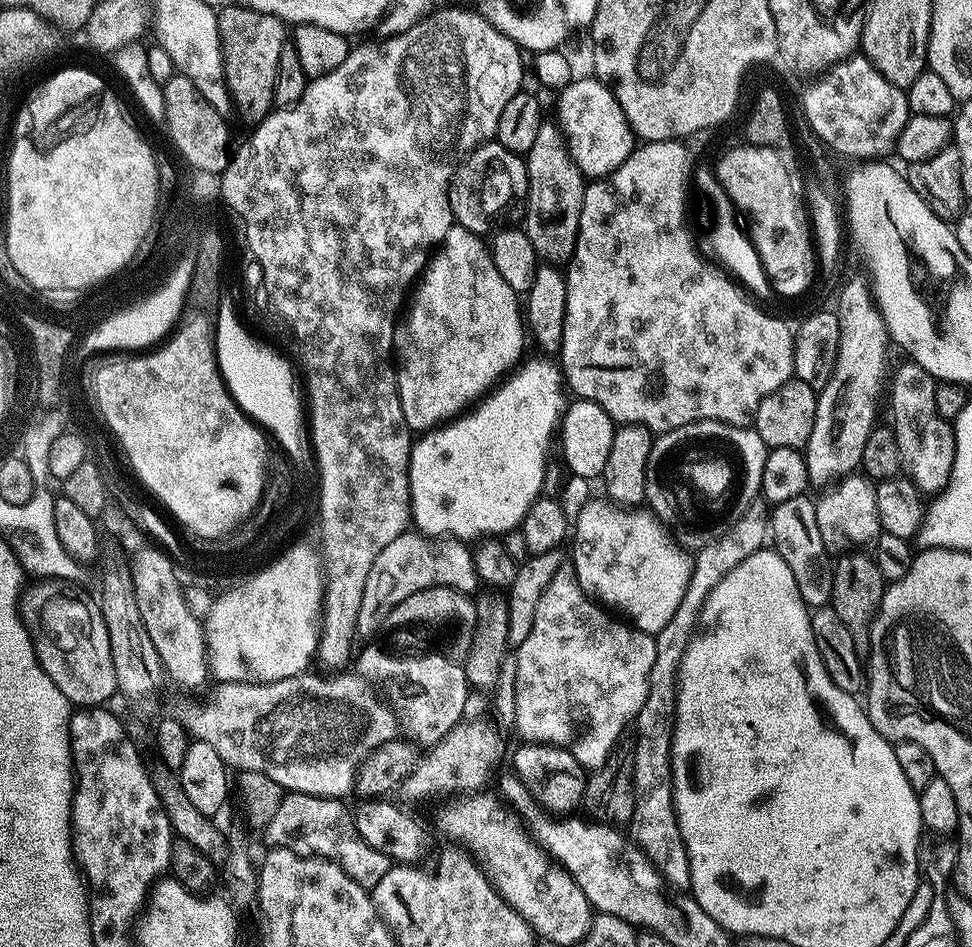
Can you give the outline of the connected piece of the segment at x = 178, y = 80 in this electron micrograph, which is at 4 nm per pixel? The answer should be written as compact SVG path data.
M179 74L171 76L163 84L164 89L164 119L168 124L168 136L172 139L174 147L180 151L180 156L189 165L189 169L197 172L223 173L228 168L230 159L230 148L228 152L228 143L232 136L228 133L228 120L190 82L190 78Z

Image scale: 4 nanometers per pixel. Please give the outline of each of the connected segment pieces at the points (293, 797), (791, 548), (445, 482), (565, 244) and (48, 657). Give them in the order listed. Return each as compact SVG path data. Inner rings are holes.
M288 792L267 826L268 844L273 848L294 850L300 856L321 856L332 860L350 878L371 890L394 867L394 862L382 850L374 850L360 837L352 821L352 813L345 801L331 796L315 796Z
M807 495L790 498L790 502L782 502L771 509L770 540L782 562L790 566L790 574L794 574L798 594L802 594L802 602L806 602L809 609L815 610L829 607L832 598L834 560L833 557L828 557L831 555L822 542L822 530L818 530L816 505L808 499Z
M526 360L511 374L505 375L475 406L469 407L463 414L447 421L443 426L437 426L423 433L413 443L412 453L408 456L408 498L410 501L410 520L417 533L428 538L451 538L456 542L471 542L470 540L476 540L479 536L497 536L500 538L507 532L519 529L524 523L524 515L530 510L535 500L540 499L545 491L544 475L548 472L548 443L551 440L553 443L566 409L566 399L564 400L566 381L559 363L552 361L551 364L548 360Z
M541 122L538 134L534 137L534 146L530 146L526 154L524 166L528 175L528 191L523 201L524 233L530 238L537 257L571 261L576 254L578 222L582 214L586 177L574 162L559 123Z
M36 582L22 596L22 615L29 632L32 633L32 645L36 648L36 657L50 674L50 682L62 690L69 705L80 708L94 708L107 705L108 699L117 695L116 675L114 674L114 658L110 654L110 634L106 630L106 622L100 613L99 603L88 596L83 596L78 589L72 588L68 582Z

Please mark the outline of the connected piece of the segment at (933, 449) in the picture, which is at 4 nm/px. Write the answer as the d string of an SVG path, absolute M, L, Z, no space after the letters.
M905 359L903 363L896 369L891 369L890 383L886 388L886 404L888 400L889 406L892 407L890 426L896 431L900 466L906 476L908 472L907 479L917 488L942 490L948 484L949 474L952 473L956 452L954 428L949 421L943 420L936 413L934 394L938 381L913 360Z

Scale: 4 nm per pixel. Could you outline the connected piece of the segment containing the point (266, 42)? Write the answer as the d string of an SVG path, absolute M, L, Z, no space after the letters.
M234 2L216 13L220 45L224 55L224 72L237 109L241 108L252 122L259 122L273 111L274 78L278 74L278 58L286 42L286 24L274 14L243 8Z

